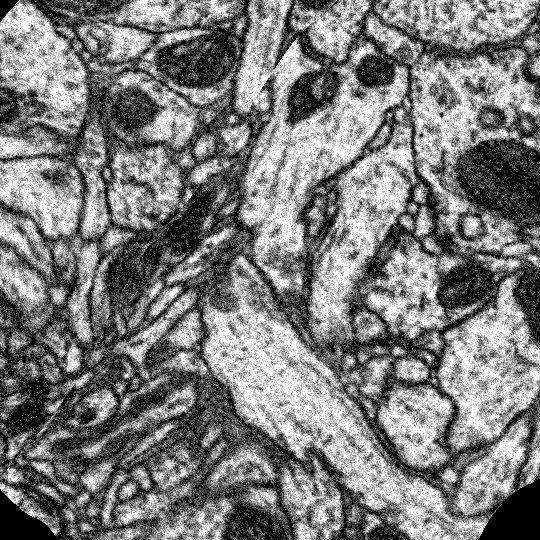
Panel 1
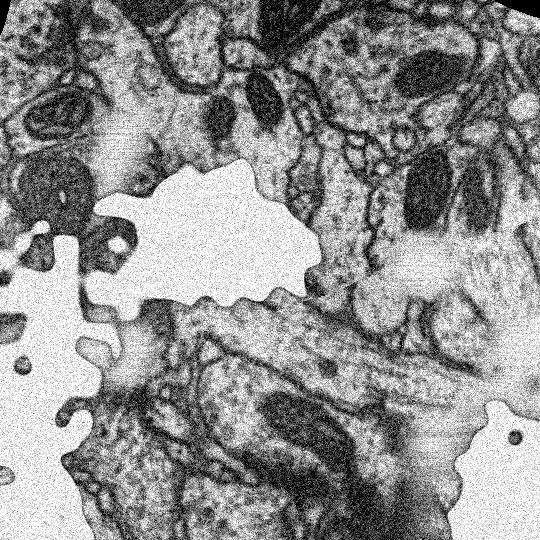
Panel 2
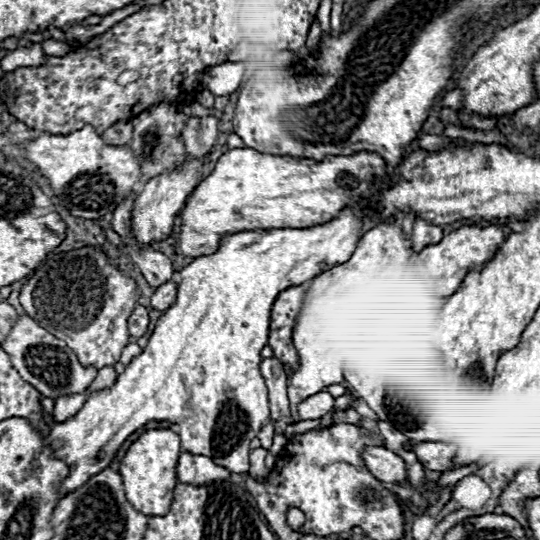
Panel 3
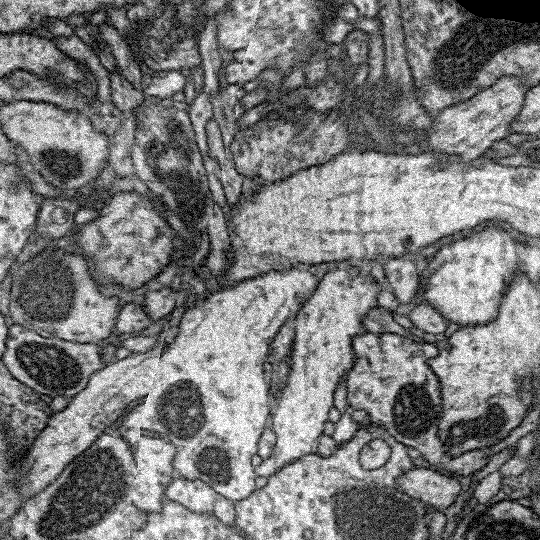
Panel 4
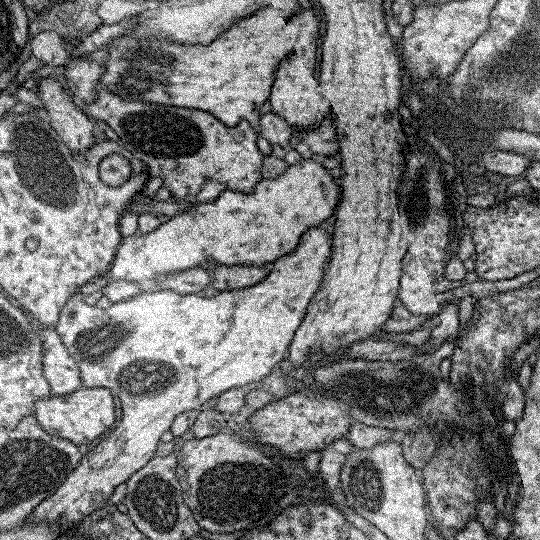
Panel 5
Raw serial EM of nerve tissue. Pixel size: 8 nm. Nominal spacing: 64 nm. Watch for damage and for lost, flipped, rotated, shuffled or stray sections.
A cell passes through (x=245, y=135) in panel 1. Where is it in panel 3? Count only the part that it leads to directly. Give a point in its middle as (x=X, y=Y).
(x=164, y=295)

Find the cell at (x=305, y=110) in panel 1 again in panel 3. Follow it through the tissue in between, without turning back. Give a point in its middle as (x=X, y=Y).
(x=202, y=369)

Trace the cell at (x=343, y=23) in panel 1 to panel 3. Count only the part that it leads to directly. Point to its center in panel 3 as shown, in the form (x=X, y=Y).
(x=149, y=471)

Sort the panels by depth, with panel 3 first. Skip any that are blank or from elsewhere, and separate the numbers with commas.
3, 2, 5, 4, 1

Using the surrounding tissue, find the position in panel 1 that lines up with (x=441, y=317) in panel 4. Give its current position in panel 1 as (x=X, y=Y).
(x=414, y=376)

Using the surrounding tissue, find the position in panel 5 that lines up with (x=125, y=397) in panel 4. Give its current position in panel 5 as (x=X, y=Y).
(x=122, y=436)

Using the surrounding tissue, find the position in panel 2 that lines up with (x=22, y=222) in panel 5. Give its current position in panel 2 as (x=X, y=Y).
(x=379, y=47)

